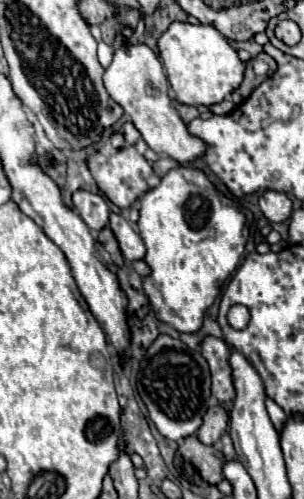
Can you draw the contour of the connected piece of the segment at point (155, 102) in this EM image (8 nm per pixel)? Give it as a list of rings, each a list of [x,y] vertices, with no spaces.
[[[124,43],[114,51],[114,59],[104,73],[104,87],[110,97],[124,109],[126,117],[140,131],[144,141],[154,153],[166,153],[180,163],[192,161],[204,153],[204,143],[192,137],[172,107],[168,95],[168,81],[158,55],[144,43]]]

